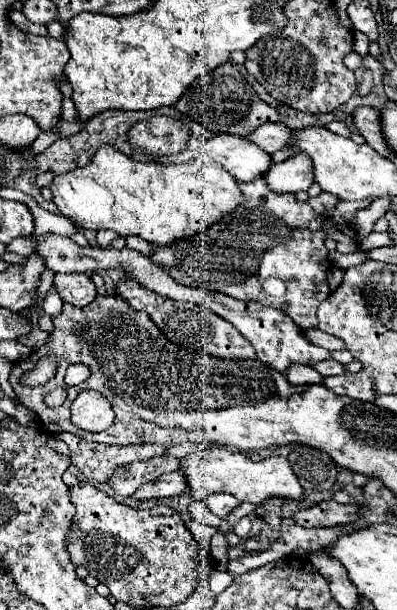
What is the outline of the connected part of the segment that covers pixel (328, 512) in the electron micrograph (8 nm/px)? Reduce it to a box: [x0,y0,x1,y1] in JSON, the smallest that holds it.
[295,499,359,527]

